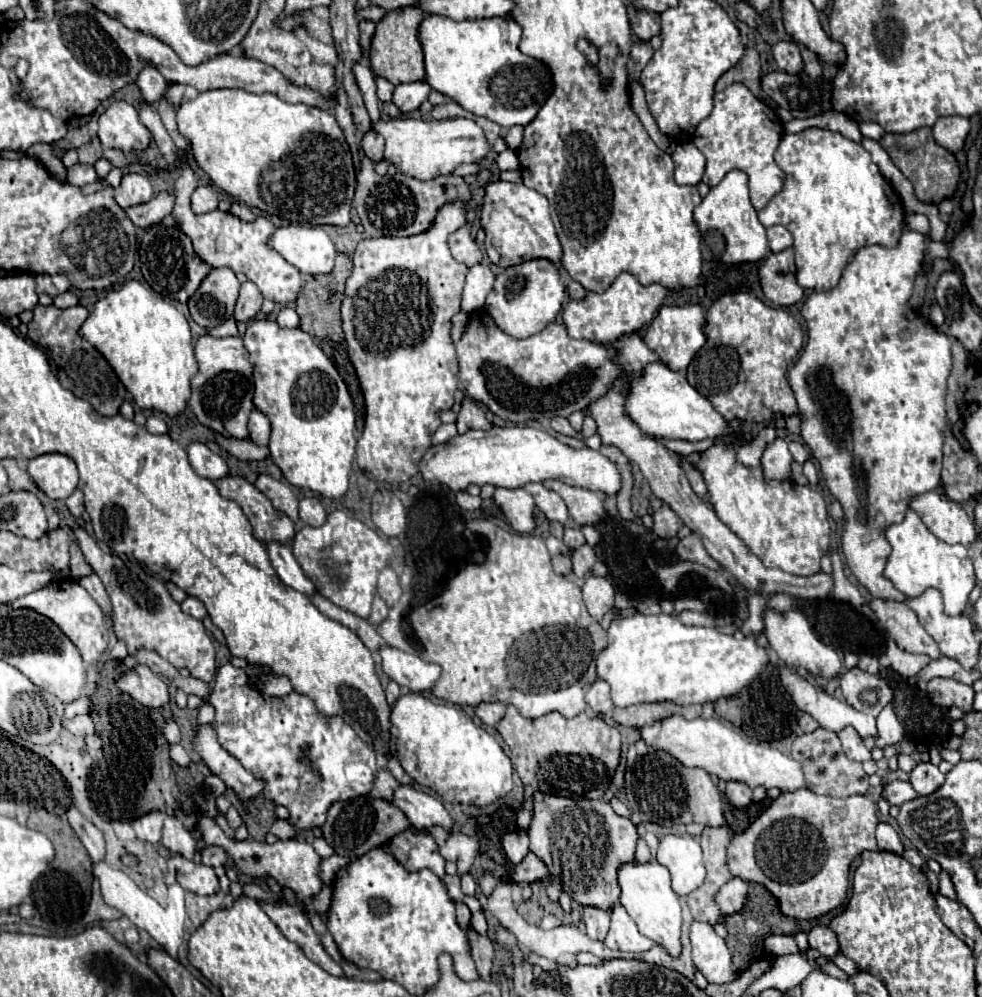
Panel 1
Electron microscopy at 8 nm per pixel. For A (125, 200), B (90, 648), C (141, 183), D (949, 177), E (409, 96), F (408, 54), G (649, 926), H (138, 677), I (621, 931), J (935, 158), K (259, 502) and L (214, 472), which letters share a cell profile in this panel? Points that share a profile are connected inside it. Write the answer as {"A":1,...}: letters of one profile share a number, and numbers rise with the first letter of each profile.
{"A":1,"B":2,"C":1,"D":3,"E":4,"F":5,"G":6,"H":7,"I":8,"J":3,"K":9,"L":10}

